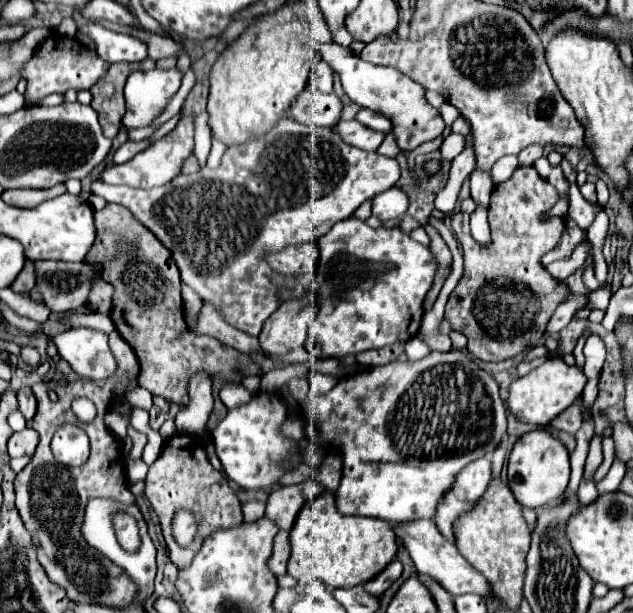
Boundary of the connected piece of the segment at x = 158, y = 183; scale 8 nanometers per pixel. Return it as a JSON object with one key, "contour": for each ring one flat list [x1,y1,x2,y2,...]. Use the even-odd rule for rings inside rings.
{"contour":[[186,115,180,119,176,129,168,137,162,137,160,141,152,143,148,149,140,151,124,165,106,167,100,173,100,179,110,185,128,185,128,187,142,187,142,189,162,187,182,173,182,163,192,155,192,151,194,151,194,115]]}

